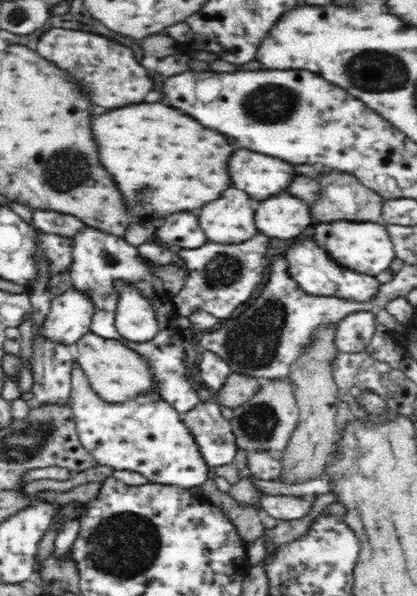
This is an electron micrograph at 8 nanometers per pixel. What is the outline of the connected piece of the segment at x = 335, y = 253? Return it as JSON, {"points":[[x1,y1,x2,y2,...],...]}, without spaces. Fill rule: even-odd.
{"points":[[336,221,322,223,314,229,314,243,324,249,325,257,341,269,354,270,358,274,374,277,390,267,395,251,386,228,374,222]]}

